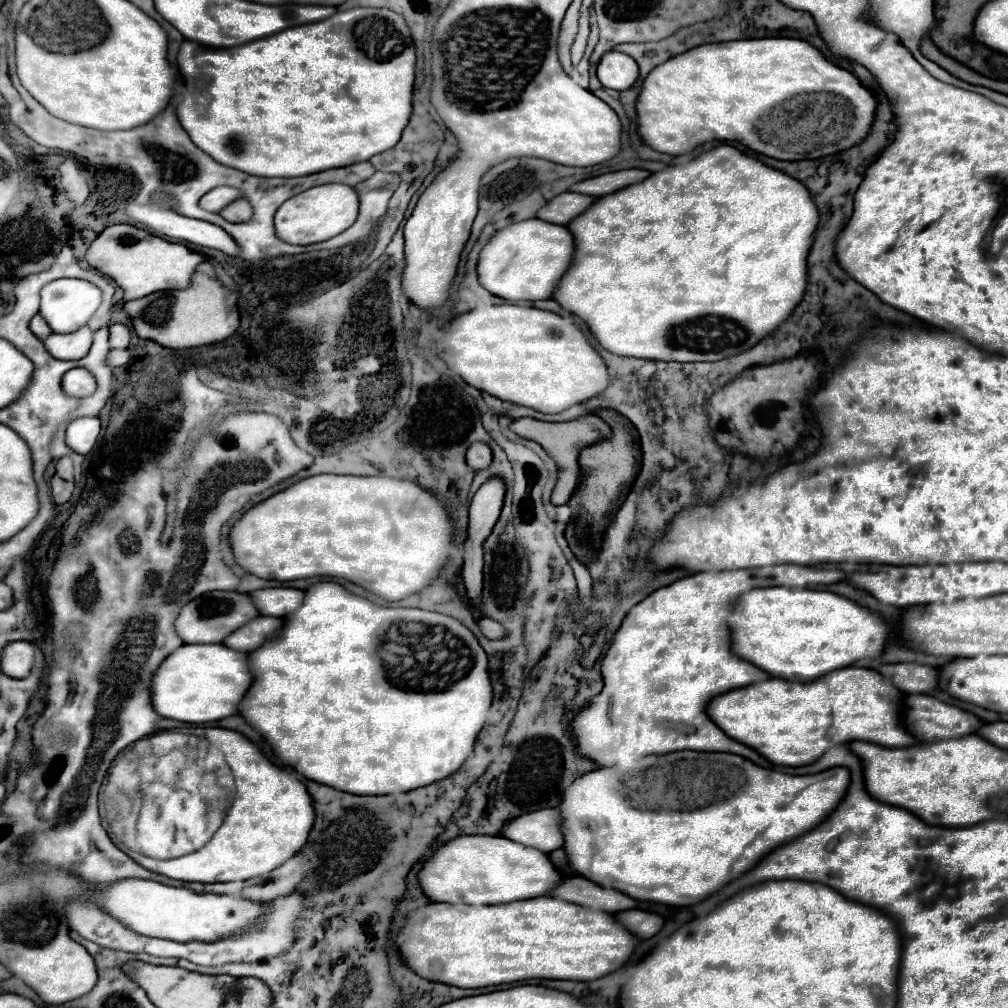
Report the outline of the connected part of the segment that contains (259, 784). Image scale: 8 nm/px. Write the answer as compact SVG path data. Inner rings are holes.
M190 726L186 728L186 732L204 736L212 746L216 746L224 754L234 774L236 798L230 810L226 812L222 826L216 830L210 842L206 842L204 848L174 860L154 860L128 850L116 838L112 838L112 842L130 858L134 858L140 866L182 882L210 884L210 882L248 880L270 874L274 868L290 860L308 840L308 832L314 824L314 808L306 786L294 776L280 770L278 766L270 764L264 758L264 754L240 732L226 728L202 728L202 726Z

